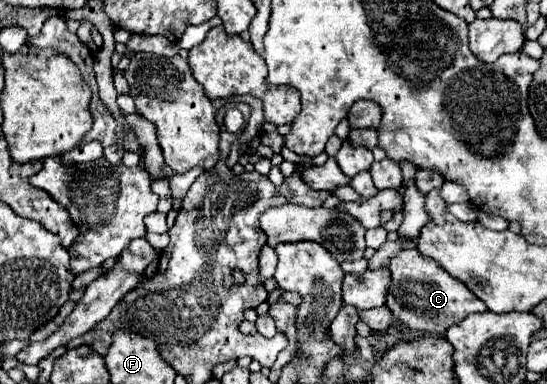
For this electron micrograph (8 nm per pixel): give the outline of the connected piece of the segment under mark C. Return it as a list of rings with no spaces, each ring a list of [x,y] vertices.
[[[416,249],[398,253],[390,263],[390,273],[392,283],[388,289],[386,305],[394,313],[394,317],[408,329],[444,335],[450,325],[460,323],[470,313],[488,311],[486,305],[478,301],[478,297],[474,297],[470,289],[466,289],[466,285],[454,281],[454,277],[450,277],[448,273],[442,273],[442,269],[434,265],[434,261],[426,261],[426,257],[422,257]]]

